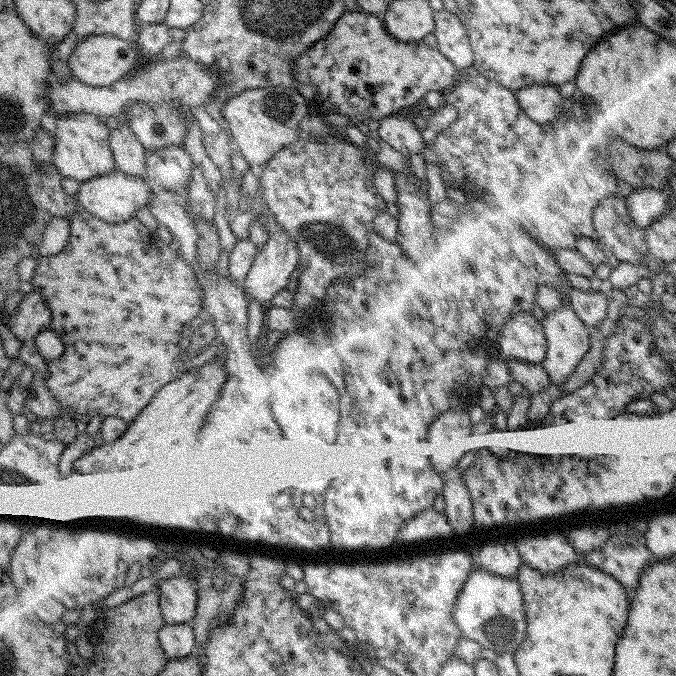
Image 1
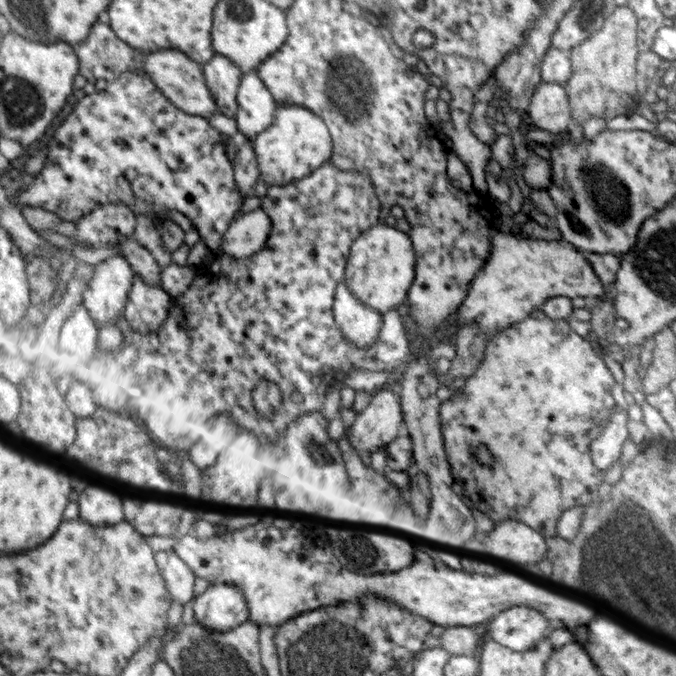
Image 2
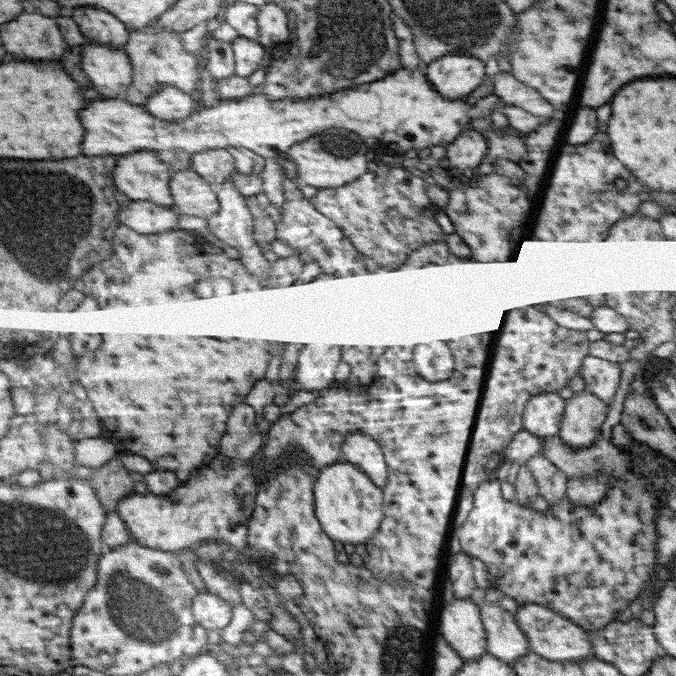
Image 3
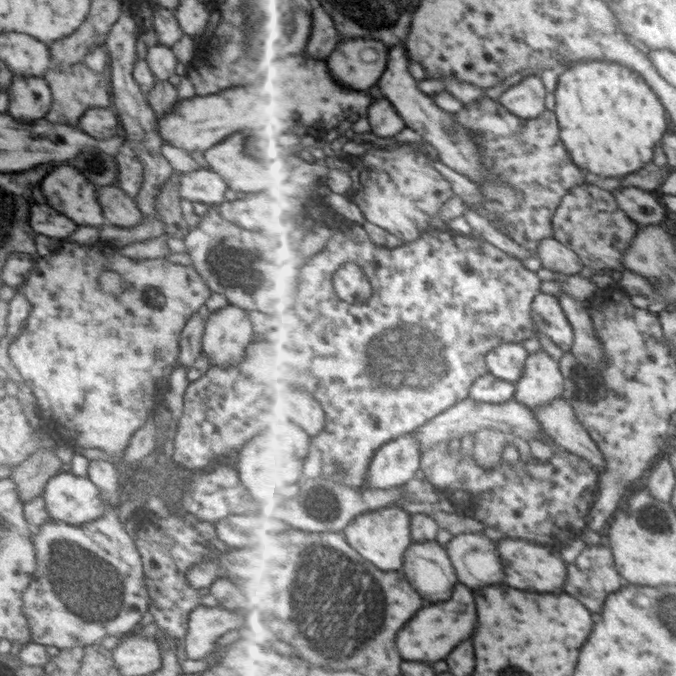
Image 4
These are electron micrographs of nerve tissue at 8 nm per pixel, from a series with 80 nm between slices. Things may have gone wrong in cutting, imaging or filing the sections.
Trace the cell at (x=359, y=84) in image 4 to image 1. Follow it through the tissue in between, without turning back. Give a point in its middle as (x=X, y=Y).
(x=409, y=19)

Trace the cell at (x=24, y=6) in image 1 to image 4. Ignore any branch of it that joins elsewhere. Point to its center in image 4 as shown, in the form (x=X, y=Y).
(x=30, y=99)

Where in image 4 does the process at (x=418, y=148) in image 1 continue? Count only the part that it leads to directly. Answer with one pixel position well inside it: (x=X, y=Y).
(x=385, y=122)

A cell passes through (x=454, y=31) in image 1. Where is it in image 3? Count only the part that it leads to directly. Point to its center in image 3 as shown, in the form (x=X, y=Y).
(x=514, y=93)

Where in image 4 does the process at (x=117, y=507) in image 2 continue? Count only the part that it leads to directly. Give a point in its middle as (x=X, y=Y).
(x=525, y=100)

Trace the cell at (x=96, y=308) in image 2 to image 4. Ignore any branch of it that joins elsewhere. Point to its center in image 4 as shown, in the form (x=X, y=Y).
(x=542, y=383)

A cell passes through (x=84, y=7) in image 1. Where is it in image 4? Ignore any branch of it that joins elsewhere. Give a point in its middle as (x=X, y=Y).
(x=76, y=90)

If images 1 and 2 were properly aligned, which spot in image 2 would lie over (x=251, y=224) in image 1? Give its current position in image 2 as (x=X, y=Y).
(x=377, y=485)

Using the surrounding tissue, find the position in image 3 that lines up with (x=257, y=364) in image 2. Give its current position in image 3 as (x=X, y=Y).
(x=449, y=390)

